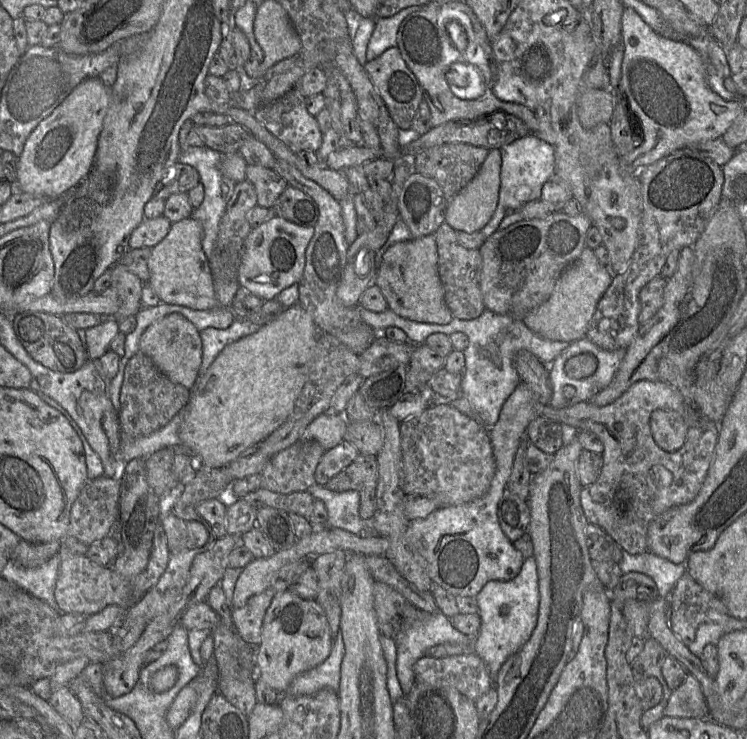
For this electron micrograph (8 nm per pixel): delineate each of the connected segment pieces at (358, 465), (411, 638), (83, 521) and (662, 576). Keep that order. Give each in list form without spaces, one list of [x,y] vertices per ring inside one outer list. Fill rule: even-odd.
[[[358,454],[357,458],[332,477],[325,487],[334,492],[357,491],[360,495],[359,515],[362,519],[368,520],[376,511],[377,484],[377,456]]]
[[[440,611],[426,615],[425,619],[414,619],[414,621],[408,621],[402,625],[401,631],[396,636],[395,641],[397,645],[397,676],[404,695],[408,695],[414,684],[414,664],[420,658],[426,656],[430,648],[445,643],[473,646],[473,638],[459,632],[453,626],[452,620]]]
[[[104,474],[96,479],[88,479],[72,505],[68,536],[73,536],[90,546],[110,535],[117,520],[120,491],[119,478],[107,477]]]
[[[623,551],[618,566],[622,574],[638,572],[648,575],[655,583],[655,596],[668,599],[678,579],[686,573],[687,560],[675,564],[649,551],[635,555]]]

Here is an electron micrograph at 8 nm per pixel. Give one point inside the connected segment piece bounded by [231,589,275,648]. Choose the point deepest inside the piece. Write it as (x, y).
(248, 619)

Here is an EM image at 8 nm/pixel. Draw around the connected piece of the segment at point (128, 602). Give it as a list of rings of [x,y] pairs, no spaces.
[[[159,523],[154,532],[148,564],[144,571],[134,578],[122,577],[113,568],[101,566],[85,555],[73,553],[63,544],[58,555],[61,561],[54,591],[58,609],[61,613],[88,617],[100,612],[108,605],[129,608],[138,602],[164,574],[168,566],[170,550],[163,527]]]

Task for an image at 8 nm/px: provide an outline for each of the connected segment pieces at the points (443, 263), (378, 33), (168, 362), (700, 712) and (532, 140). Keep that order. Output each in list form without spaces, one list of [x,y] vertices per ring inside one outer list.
[[[444,222],[434,233],[438,252],[438,272],[444,288],[445,302],[454,318],[473,320],[485,308],[480,289],[482,256],[480,249],[467,249],[458,244],[456,231]]]
[[[410,6],[391,17],[376,18],[376,25],[367,47],[367,60],[372,61],[387,49],[397,47],[397,33],[400,24],[408,15],[421,10],[423,6]]]
[[[180,313],[168,314],[152,323],[142,334],[139,350],[172,382],[191,390],[199,376],[203,347],[200,332]]]
[[[687,673],[682,683],[674,690],[664,709],[664,716],[677,718],[709,717],[709,707],[701,684]]]
[[[533,134],[500,148],[502,155],[501,187],[495,212],[481,230],[486,239],[499,229],[503,218],[519,210],[530,201],[539,200],[543,185],[554,176],[555,172],[555,146],[539,139]]]

